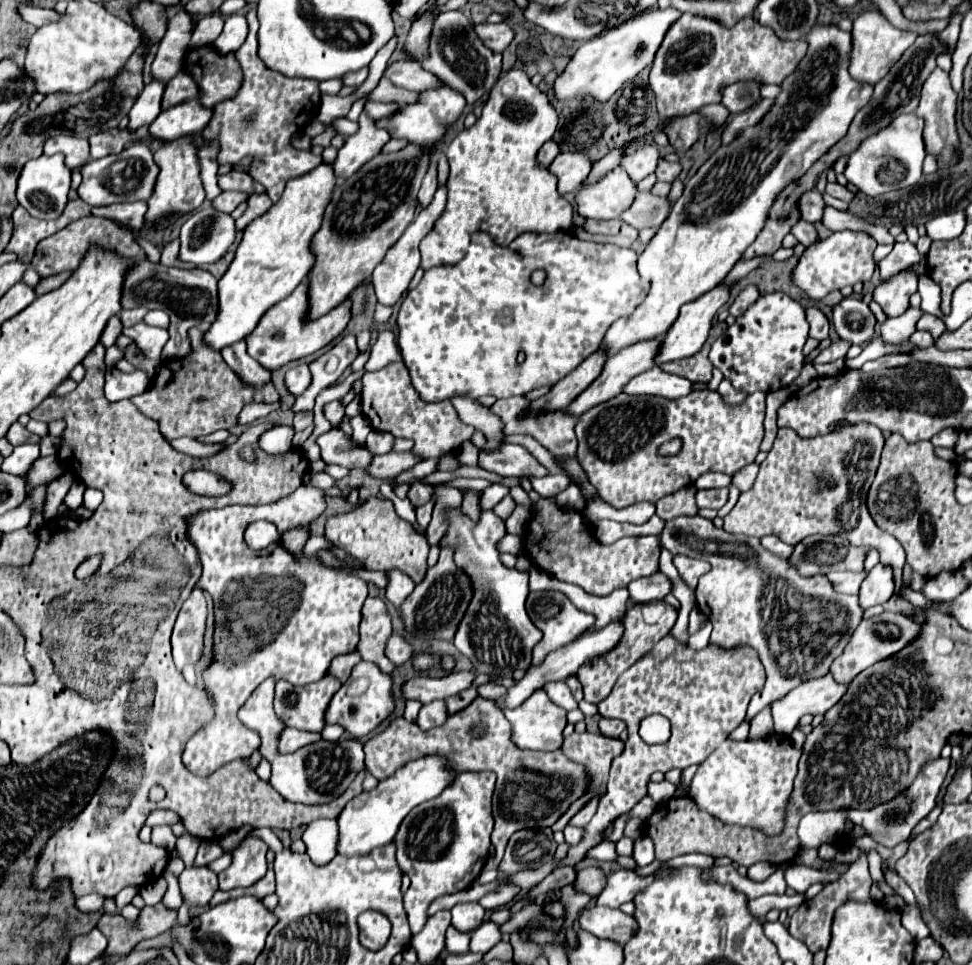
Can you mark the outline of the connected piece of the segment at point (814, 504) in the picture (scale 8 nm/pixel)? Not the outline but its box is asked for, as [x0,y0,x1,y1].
[722,423,904,597]

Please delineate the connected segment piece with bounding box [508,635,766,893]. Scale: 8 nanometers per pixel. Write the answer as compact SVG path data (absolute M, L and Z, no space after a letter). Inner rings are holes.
M666 635L662 637L662 641L658 641L658 645L654 645L654 649L650 649L650 653L646 653L646 657L642 657L640 661L636 661L626 673L622 673L622 677L618 677L612 693L598 703L598 713L602 717L608 719L622 719L626 723L628 729L628 739L624 743L624 751L620 753L620 757L614 757L612 767L610 767L610 777L608 777L608 793L604 795L604 799L598 803L598 811L592 817L592 821L584 827L584 835L582 841L576 847L570 847L566 853L566 859L562 861L554 861L550 859L546 865L542 865L540 869L532 869L532 871L522 871L516 875L510 875L508 881L516 883L524 893L538 885L546 875L550 875L554 869L558 867L574 867L578 861L582 861L588 853L588 849L592 849L594 845L598 845L602 839L602 833L606 833L606 829L624 813L628 813L644 795L646 795L646 783L650 781L650 775L654 771L670 771L670 769L686 769L688 765L700 765L724 739L728 739L728 735L744 721L746 717L746 709L748 703L752 699L752 695L756 691L760 691L764 687L766 681L766 673L762 669L762 663L758 659L758 655L754 653L754 649L750 645L736 645L732 649L722 649L716 645L708 645L702 651L694 651L690 649L686 643L680 643L676 637ZM652 713L664 715L666 719L670 719L672 723L672 735L666 743L662 745L646 745L640 735L638 735L638 727L640 721Z

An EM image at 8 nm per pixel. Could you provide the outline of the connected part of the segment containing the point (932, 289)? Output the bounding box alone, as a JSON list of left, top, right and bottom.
[918,275,944,317]

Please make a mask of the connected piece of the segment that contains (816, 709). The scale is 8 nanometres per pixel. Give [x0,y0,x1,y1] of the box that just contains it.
[772,673,846,735]

